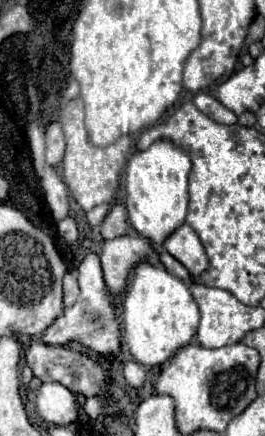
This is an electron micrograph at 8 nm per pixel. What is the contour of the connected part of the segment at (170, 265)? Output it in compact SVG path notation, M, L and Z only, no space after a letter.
M162 252L162 254L160 254L160 262L164 264L164 268L166 268L170 274L178 276L180 280L188 280L188 278L190 278L190 272L188 272L176 258L172 258L168 252Z

